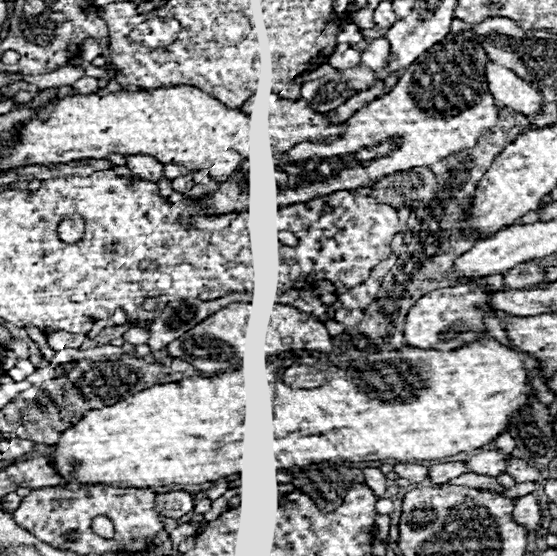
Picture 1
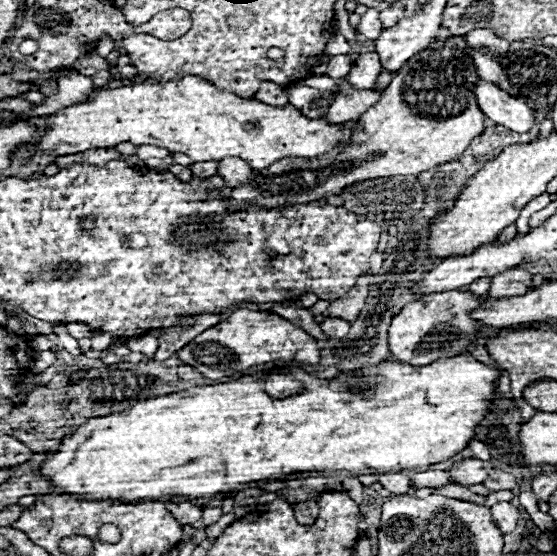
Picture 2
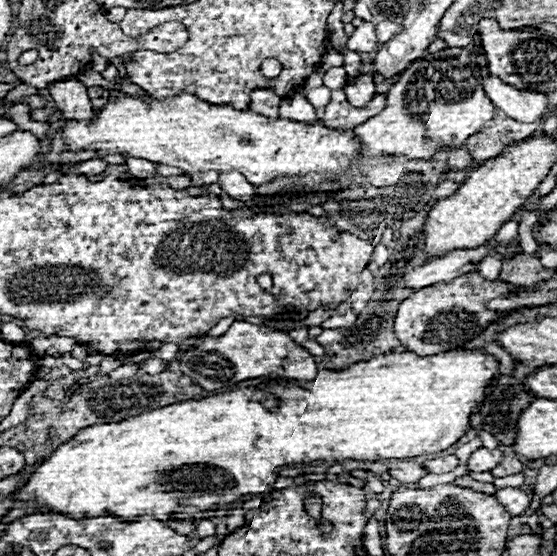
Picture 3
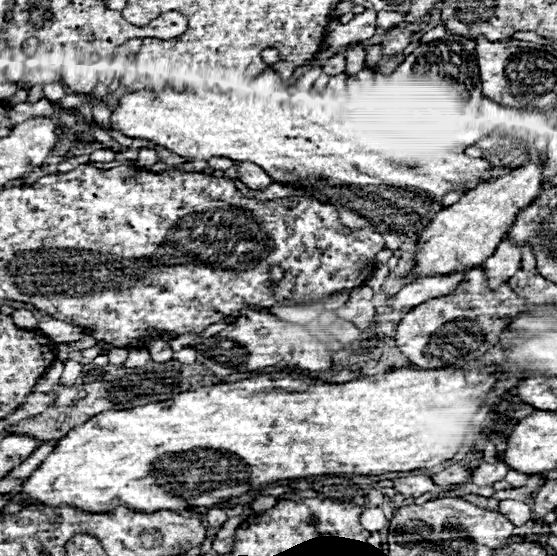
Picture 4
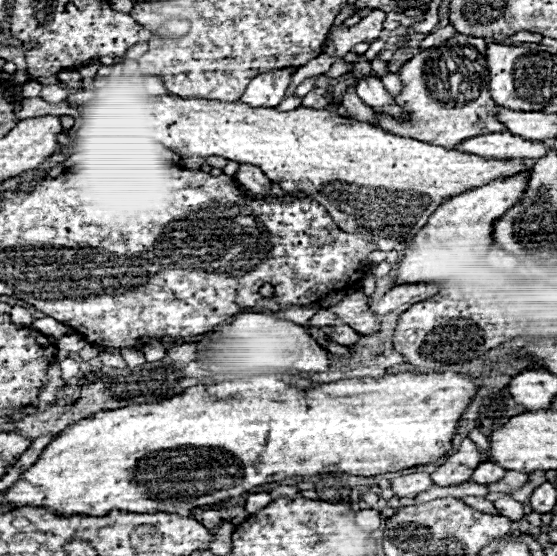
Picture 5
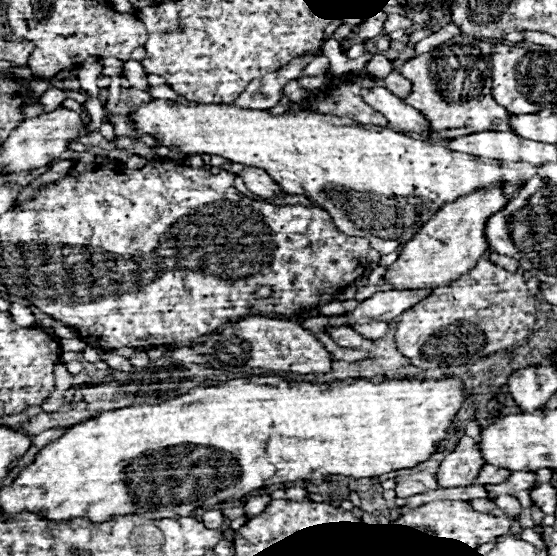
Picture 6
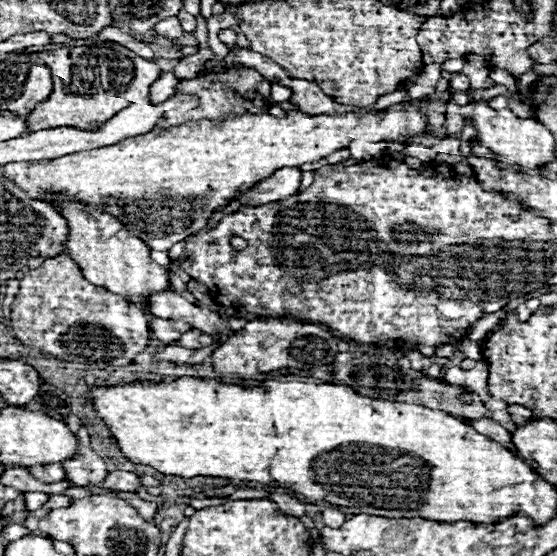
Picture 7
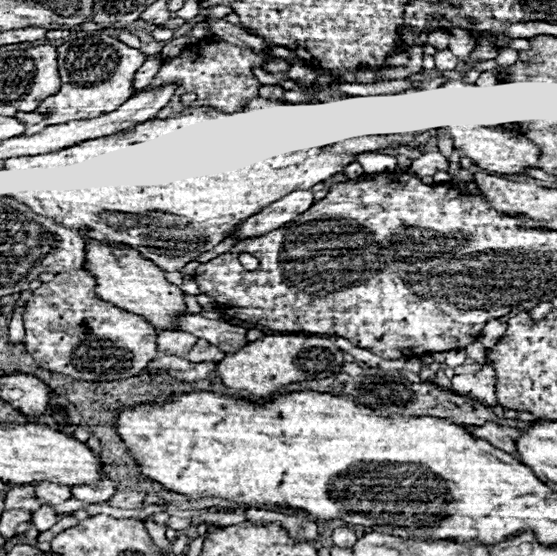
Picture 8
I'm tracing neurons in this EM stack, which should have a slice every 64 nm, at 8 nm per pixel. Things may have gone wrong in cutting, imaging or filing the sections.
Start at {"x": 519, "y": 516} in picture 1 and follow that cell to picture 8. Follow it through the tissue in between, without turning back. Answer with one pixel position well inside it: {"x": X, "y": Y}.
{"x": 43, "y": 519}

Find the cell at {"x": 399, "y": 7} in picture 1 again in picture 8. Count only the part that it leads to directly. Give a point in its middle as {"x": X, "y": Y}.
{"x": 157, "y": 13}

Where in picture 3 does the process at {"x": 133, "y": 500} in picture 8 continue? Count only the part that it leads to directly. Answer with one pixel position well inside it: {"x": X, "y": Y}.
{"x": 407, "y": 473}

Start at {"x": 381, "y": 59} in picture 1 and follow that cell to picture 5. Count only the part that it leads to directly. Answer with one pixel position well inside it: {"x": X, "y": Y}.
{"x": 371, "y": 89}

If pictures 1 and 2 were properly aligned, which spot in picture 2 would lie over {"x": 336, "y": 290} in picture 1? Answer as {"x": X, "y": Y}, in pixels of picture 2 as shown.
{"x": 320, "y": 299}

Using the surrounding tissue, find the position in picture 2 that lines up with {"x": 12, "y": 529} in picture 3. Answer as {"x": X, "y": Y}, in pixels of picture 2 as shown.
{"x": 17, "y": 517}

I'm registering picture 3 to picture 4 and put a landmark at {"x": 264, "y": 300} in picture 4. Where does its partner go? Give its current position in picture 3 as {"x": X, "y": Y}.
{"x": 253, "y": 311}

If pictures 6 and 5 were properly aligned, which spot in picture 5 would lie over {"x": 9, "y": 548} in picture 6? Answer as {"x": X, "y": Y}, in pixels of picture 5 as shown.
{"x": 9, "y": 548}

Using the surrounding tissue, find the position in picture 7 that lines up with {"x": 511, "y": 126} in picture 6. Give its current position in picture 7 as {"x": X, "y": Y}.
{"x": 35, "y": 124}

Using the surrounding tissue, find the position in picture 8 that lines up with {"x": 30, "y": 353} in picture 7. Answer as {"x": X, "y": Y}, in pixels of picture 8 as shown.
{"x": 41, "y": 367}

